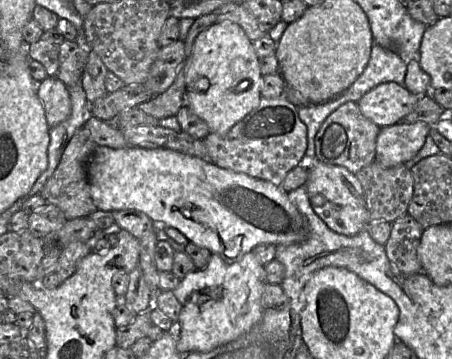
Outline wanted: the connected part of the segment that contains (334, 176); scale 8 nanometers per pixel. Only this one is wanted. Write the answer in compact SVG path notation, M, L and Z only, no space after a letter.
M315 161L305 184L314 212L334 232L353 236L367 229L369 215L364 191L357 175L342 166Z

